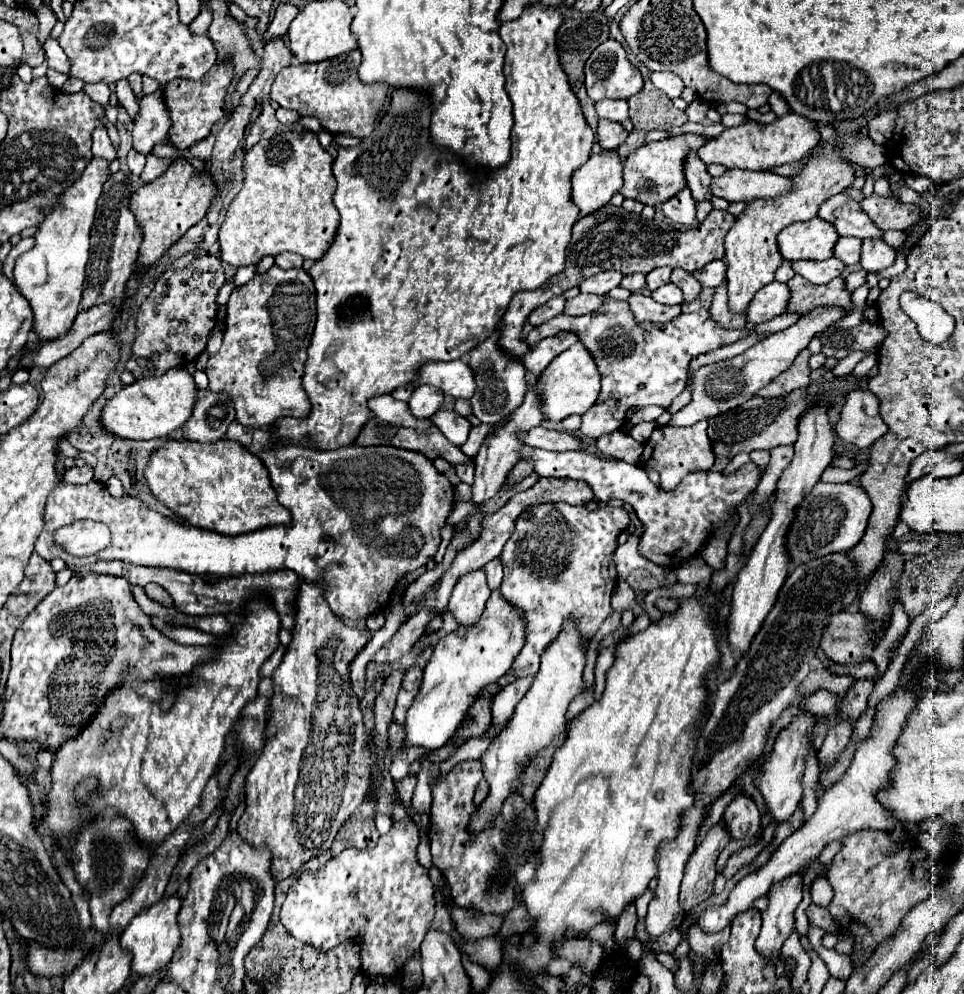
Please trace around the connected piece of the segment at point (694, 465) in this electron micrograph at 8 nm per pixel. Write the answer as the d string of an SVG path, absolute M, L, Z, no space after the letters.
M698 421L692 427L656 427L646 441L638 467L642 467L644 471L656 471L660 475L660 485L664 491L676 489L676 485L684 477L688 477L688 473L708 471L714 465L714 453L710 449L706 425L706 421Z

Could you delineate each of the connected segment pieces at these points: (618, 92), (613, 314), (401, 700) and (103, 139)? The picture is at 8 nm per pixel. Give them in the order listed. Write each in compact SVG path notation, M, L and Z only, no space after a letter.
M608 39L594 49L586 67L586 93L592 101L628 99L642 89L640 71L628 61L624 47Z
M610 299L596 311L596 313L588 313L582 317L570 317L570 315L558 315L552 321L546 321L540 327L534 327L530 331L530 335L526 337L528 345L536 345L540 343L544 337L548 335L556 335L558 331L572 331L580 337L580 341L586 345L586 349L590 349L590 353L596 359L598 371L602 375L602 391L600 397L596 401L596 405L592 405L592 409L588 409L588 413L582 415L582 435L598 439L602 435L614 433L616 429L622 427L624 417L626 417L626 409L630 407L642 407L642 405L660 405L664 409L670 407L672 399L678 397L684 391L686 379L688 379L688 363L692 361L692 357L696 357L702 353L708 353L712 349L718 349L722 345L730 345L742 337L746 337L746 331L726 331L720 329L708 315L708 309L698 309L694 313L680 313L676 319L664 323L664 325L646 325L646 329L642 329L640 323L636 323L636 319L632 317L632 311L628 307L626 301L616 301Z
M418 665L410 667L408 673L404 675L402 689L398 693L398 701L396 701L396 709L394 709L394 721L398 721L400 725L404 725L406 711L412 705L418 689L420 689L420 683L422 683L422 667L418 667Z
M98 127L92 135L92 153L94 157L104 157L108 163L112 163L116 159L116 149L110 143L110 137L106 133L106 127Z

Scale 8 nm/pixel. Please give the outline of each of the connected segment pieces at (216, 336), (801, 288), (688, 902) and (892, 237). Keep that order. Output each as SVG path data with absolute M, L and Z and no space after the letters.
M218 323L218 325L214 327L214 331L210 333L210 341L208 341L208 355L210 355L210 357L218 353L220 345L222 345L222 335L224 335L224 323L222 323L222 325Z
M794 275L790 281L790 305L788 311L796 311L800 315L810 313L816 307L828 305L828 307L844 307L846 311L850 311L850 293L844 289L844 281L842 279L834 279L826 285L814 285L810 281L806 281L800 275Z
M720 821L708 831L704 841L692 853L690 861L686 863L686 873L680 889L680 905L686 913L712 895L716 879L716 859L728 843L730 837L724 831L724 823Z
M886 231L884 235L884 241L890 245L890 247L900 247L904 241L906 241L906 231Z

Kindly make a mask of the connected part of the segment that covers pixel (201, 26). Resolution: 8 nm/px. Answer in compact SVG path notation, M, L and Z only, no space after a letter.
M202 9L202 13L190 23L192 33L196 33L196 35L204 35L204 33L208 31L208 27L210 27L210 21L212 21L212 13L206 11L206 9Z

